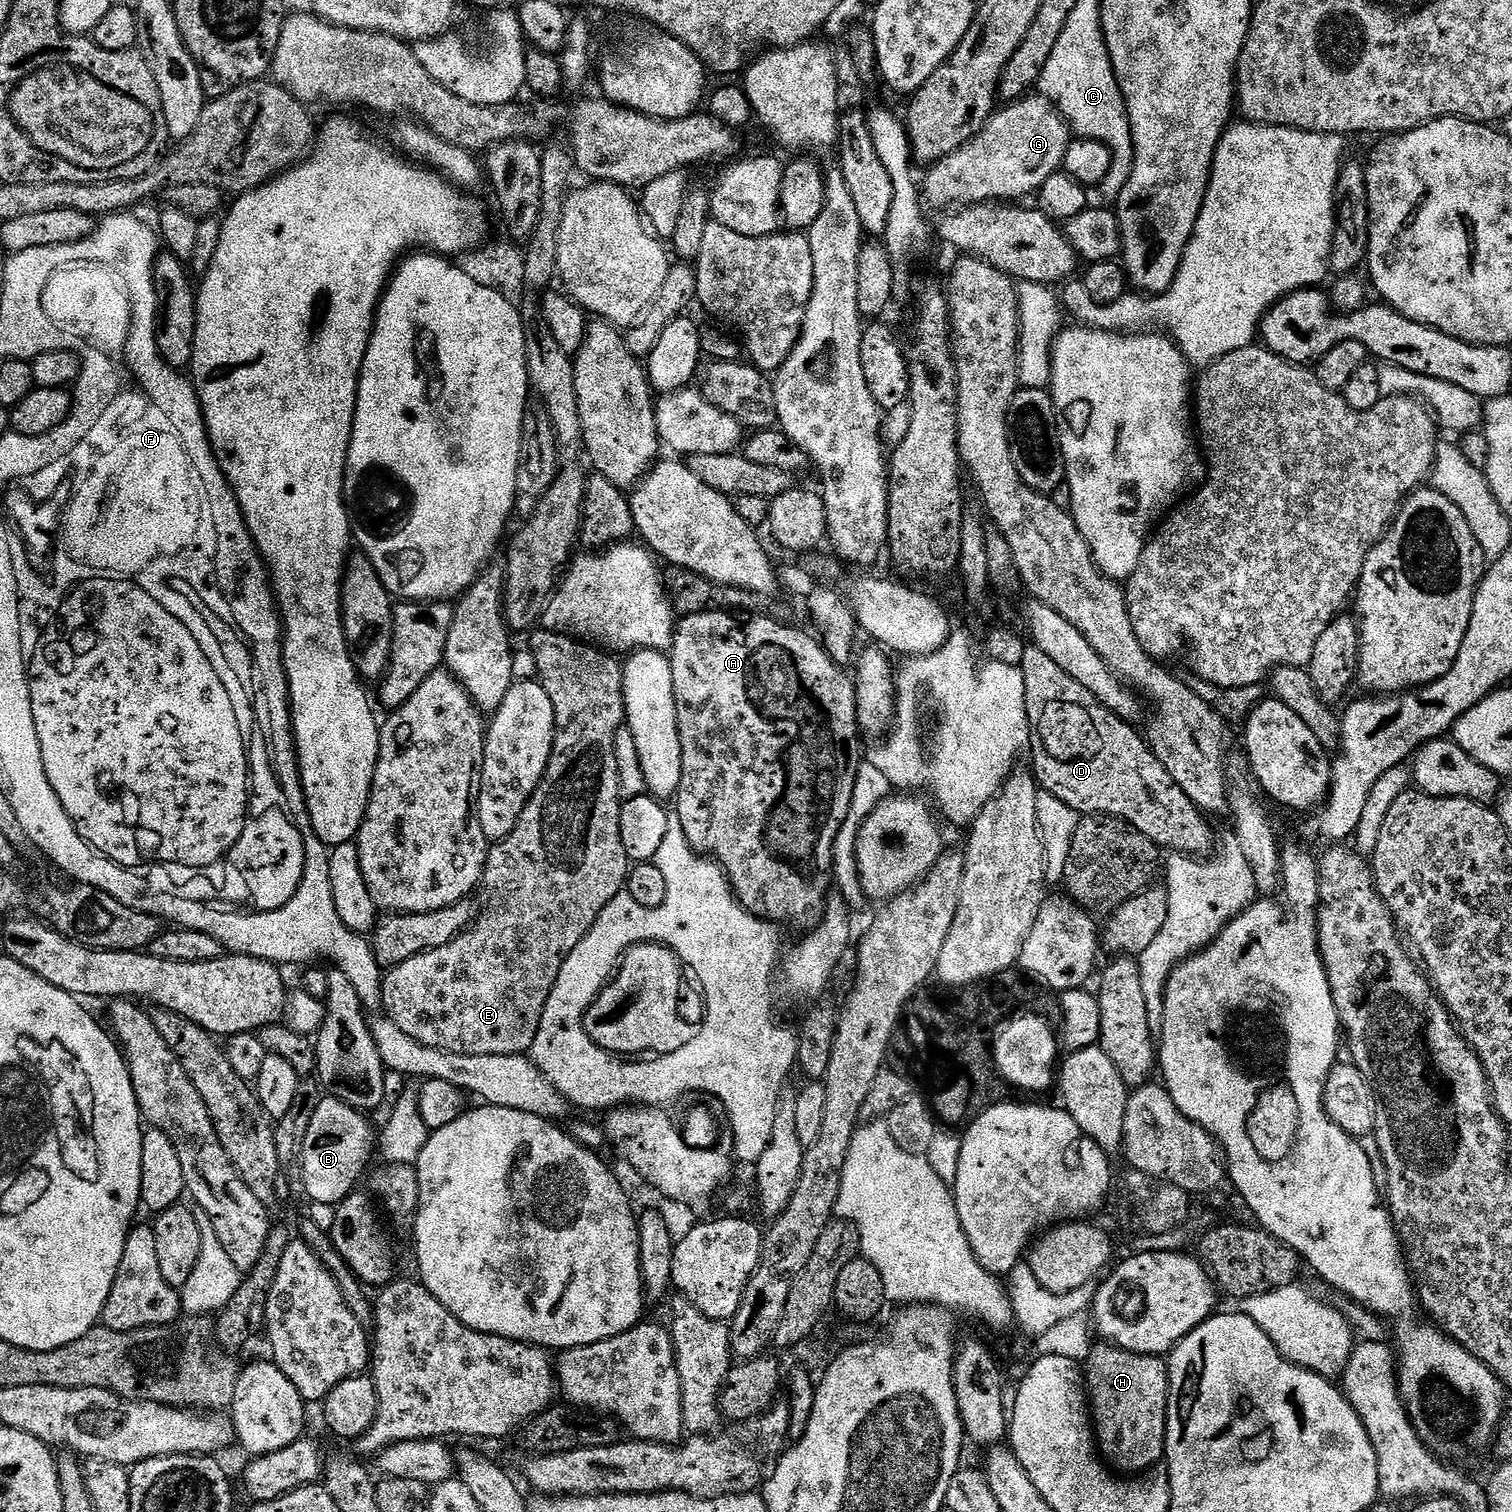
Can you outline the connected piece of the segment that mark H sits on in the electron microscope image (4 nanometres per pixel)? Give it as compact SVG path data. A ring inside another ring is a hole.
M1107 1342L1091 1349L1086 1361L1086 1391L1090 1401L1090 1415L1094 1435L1103 1459L1117 1473L1144 1474L1147 1468L1164 1460L1164 1439L1168 1429L1168 1365L1159 1356L1140 1356Z

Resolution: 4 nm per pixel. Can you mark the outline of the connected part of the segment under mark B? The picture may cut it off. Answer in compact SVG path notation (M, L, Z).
M325 1095L325 1100L316 1104L312 1117L308 1120L308 1129L304 1132L304 1192L316 1204L335 1206L346 1199L349 1194L357 1191L360 1179L369 1171L368 1163L374 1156L374 1132L372 1124L367 1120L363 1111L351 1108L337 1096Z

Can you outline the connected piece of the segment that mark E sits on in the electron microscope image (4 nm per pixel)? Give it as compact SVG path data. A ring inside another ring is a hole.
M610 738L608 744L590 744L584 748L570 768L562 772L560 780L546 790L542 800L530 798L530 802L522 810L514 830L505 840L493 843L488 849L488 861L484 867L483 887L488 887L488 896L492 905L479 913L478 919L467 930L455 936L446 946L435 948L429 952L418 954L406 962L396 965L383 977L384 1004L383 1011L410 1038L420 1044L437 1048L443 1052L454 1054L470 1054L471 1056L519 1056L531 1049L534 1038L538 1034L538 1026L542 1022L542 1010L546 1006L546 998L550 998L550 990L562 970L562 962L582 942L582 938L594 926L606 905L617 895L625 891L630 875L630 861L622 844L622 833L619 830L619 816L622 805L620 796L620 760L616 757L618 738Z

